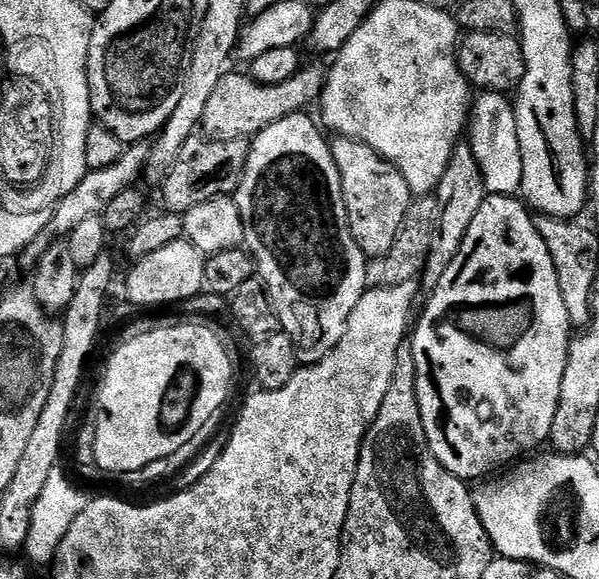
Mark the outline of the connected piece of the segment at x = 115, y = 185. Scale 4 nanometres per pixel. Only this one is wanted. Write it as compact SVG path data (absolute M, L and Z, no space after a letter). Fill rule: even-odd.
M147 142L133 143L125 146L122 157L118 157L114 165L108 165L106 169L89 170L84 174L82 181L78 181L78 185L74 185L74 189L70 189L70 193L66 193L66 197L62 197L62 201L52 208L52 216L44 232L31 245L24 248L22 260L24 259L28 269L35 268L36 260L46 253L46 249L54 242L54 237L67 237L74 229L78 229L82 221L95 215L103 216L106 205L110 205L114 197L133 190L137 186L136 182L145 174L149 150Z

